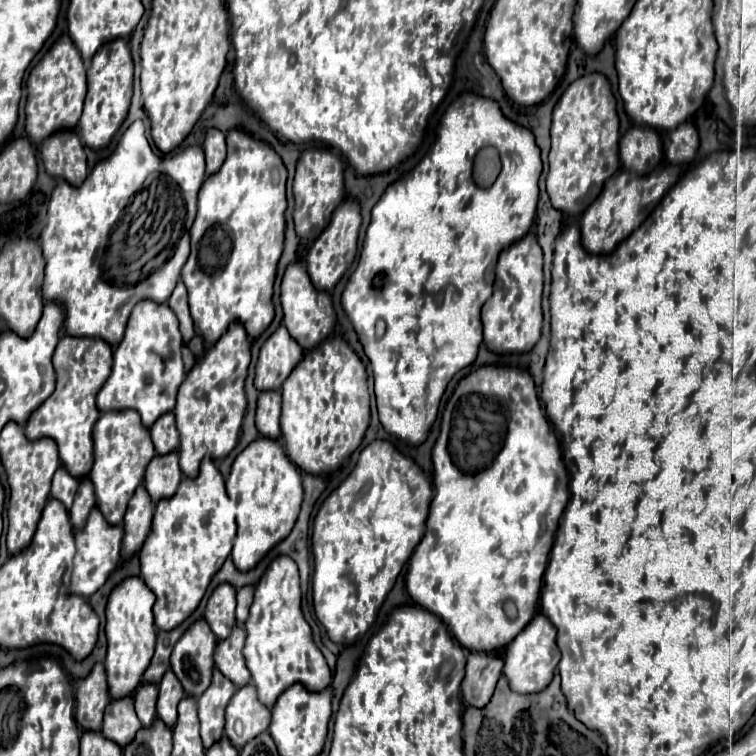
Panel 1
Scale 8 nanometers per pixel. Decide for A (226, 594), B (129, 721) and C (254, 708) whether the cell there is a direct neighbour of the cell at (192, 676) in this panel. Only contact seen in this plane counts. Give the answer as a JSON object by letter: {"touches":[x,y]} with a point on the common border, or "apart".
{"A":{"touches":[211,629]},"B":"apart","C":"apart"}

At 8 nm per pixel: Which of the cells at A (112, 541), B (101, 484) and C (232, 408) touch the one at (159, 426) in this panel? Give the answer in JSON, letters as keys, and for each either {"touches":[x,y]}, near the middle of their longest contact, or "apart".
{"A":"apart","B":{"touches":[152,442]},"C":{"touches":[177,430]}}

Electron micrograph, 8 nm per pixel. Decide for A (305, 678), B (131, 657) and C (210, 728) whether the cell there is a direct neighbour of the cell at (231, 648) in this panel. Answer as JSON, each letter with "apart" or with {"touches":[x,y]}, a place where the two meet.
{"A":{"touches":[243,655]},"B":"apart","C":{"touches":[226,677]}}

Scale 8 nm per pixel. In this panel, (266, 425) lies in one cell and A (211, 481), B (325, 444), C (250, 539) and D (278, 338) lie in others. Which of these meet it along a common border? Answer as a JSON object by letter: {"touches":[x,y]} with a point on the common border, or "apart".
{"A":"apart","B":{"touches":[280,414]},"C":{"touches":[269,437]},"D":{"touches":[270,390]}}

